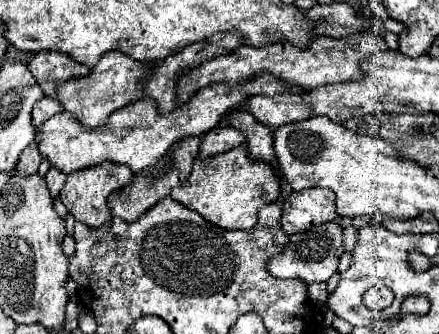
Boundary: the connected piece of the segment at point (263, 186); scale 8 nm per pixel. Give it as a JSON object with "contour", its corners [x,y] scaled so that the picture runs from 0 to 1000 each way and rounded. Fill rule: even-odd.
{"contour":[[[542,437],[519,455],[474,467],[465,479],[446,467],[437,521],[428,527],[424,545],[415,545],[401,569],[392,569],[387,587],[501,683],[569,689],[574,677],[583,677],[588,623],[615,611],[620,599],[629,605],[638,575],[642,563],[633,509],[606,485],[574,479],[565,467],[565,443]]]}

